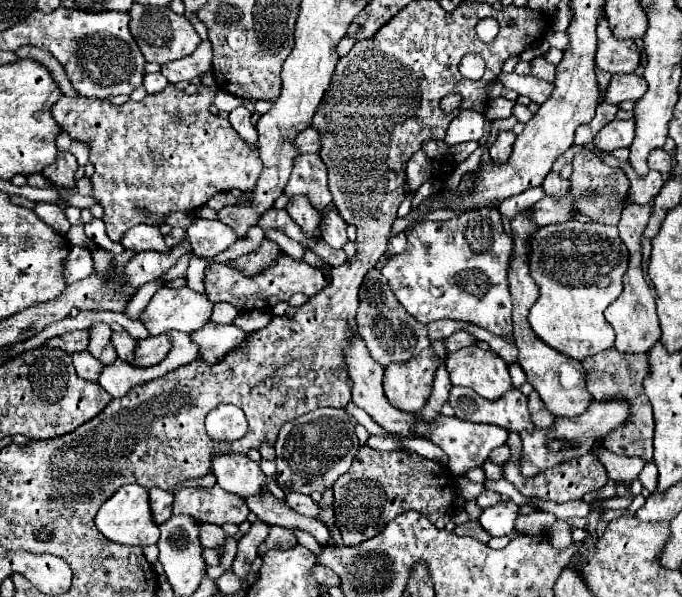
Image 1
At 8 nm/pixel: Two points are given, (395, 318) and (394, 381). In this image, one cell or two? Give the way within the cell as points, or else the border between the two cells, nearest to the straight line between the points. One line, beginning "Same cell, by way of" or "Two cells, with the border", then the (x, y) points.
Two cells, with the border (385, 367), (390, 366), (394, 363), (408, 362), (409, 360), (411, 360), (411, 358), (418, 357), (418, 355), (423, 350), (426, 350), (430, 347)

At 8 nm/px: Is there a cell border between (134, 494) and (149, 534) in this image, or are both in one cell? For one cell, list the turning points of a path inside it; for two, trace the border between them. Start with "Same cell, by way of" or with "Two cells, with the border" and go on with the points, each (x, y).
Same cell, by way of (129, 510), (143, 519)

